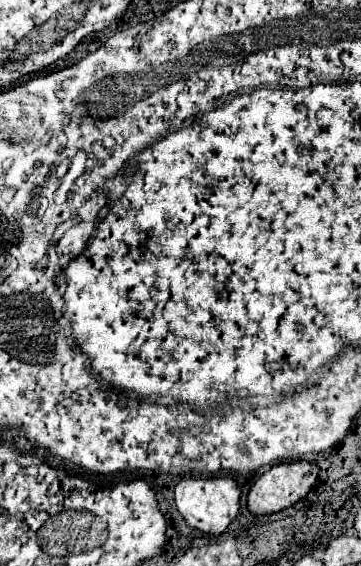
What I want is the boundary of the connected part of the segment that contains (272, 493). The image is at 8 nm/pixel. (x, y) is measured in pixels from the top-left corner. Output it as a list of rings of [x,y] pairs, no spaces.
[[[307,461],[273,465],[263,473],[247,495],[247,509],[253,515],[271,515],[303,499],[317,479],[317,467]]]

